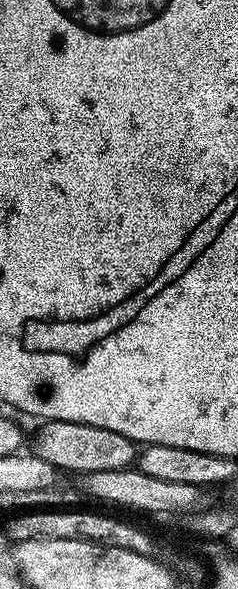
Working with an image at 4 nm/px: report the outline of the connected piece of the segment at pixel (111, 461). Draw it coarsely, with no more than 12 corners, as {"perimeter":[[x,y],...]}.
{"perimeter":[[44,421],[30,449],[58,471],[127,469],[138,445],[118,431]]}

